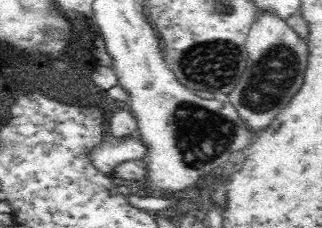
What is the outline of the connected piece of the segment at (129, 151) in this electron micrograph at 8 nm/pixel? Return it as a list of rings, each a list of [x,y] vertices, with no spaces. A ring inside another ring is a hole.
[[[137,135],[129,138],[115,138],[108,136],[105,142],[91,152],[91,159],[101,171],[111,172],[116,164],[128,160],[142,159],[146,153],[146,146]]]

